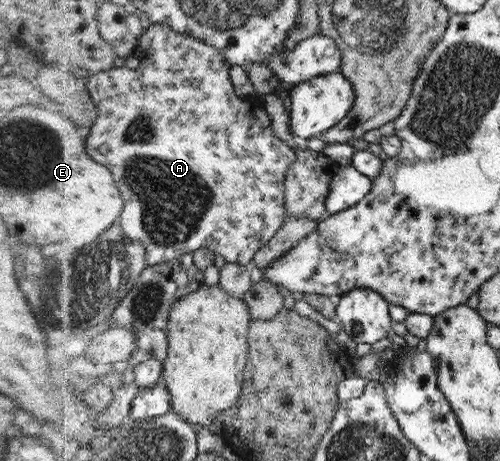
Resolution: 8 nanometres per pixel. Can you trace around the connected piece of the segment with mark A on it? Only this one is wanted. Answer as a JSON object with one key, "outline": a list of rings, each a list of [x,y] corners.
{"outline":[[[153,23],[146,33],[143,33],[138,47],[140,66],[132,70],[128,67],[114,67],[87,80],[87,88],[93,100],[97,103],[99,117],[92,130],[87,134],[87,150],[92,158],[109,166],[118,180],[120,190],[123,190],[127,205],[120,222],[129,242],[138,242],[148,250],[148,264],[150,266],[167,265],[186,254],[208,248],[216,255],[224,257],[230,263],[239,263],[251,267],[255,264],[260,250],[272,242],[287,224],[289,210],[287,208],[287,174],[292,165],[298,161],[298,151],[287,140],[275,133],[274,119],[264,106],[254,105],[254,101],[244,100],[236,92],[232,80],[233,62],[216,46],[195,36],[182,34],[174,30],[169,24]]]}

